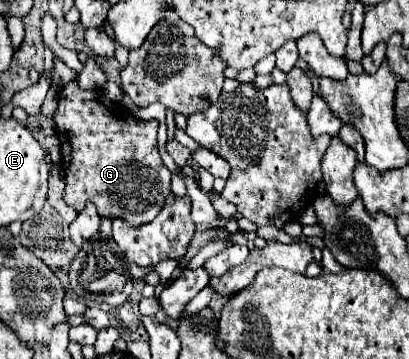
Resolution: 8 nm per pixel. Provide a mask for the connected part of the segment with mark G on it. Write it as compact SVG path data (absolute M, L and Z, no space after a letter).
M78 79L66 83L58 93L58 109L54 113L56 135L62 145L62 163L64 163L64 179L66 191L64 201L82 211L88 201L92 201L100 215L108 217L124 217L132 225L144 225L156 217L160 205L164 205L164 197L170 193L170 169L164 165L158 153L158 121L140 121L128 115L122 107L110 103L102 89L82 89Z

